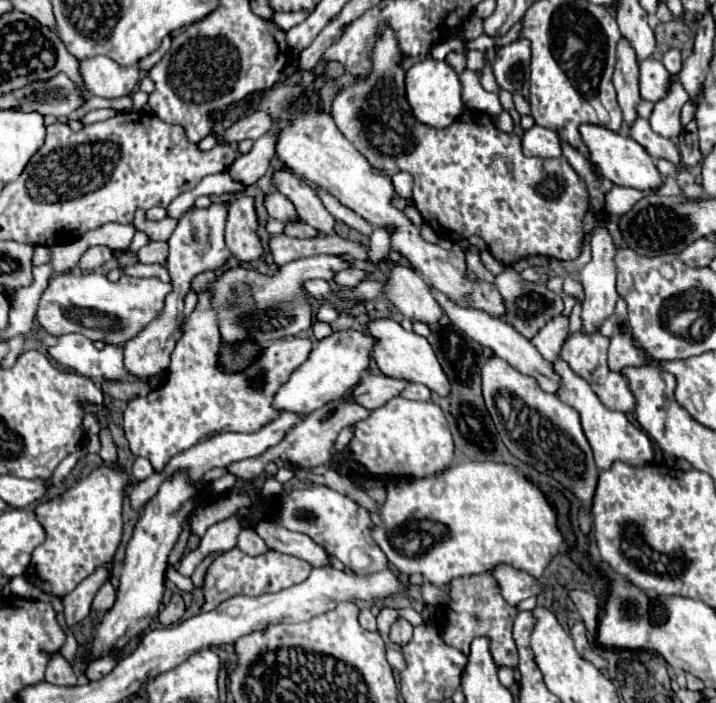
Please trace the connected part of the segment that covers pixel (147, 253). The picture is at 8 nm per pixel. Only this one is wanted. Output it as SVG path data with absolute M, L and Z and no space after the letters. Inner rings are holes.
M149 242L147 246L143 246L137 252L137 262L141 262L141 264L157 262L163 266L167 260L167 250L169 250L169 246L165 242Z

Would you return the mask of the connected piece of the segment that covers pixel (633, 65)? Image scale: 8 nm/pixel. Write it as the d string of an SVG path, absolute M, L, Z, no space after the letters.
M625 38L617 44L617 64L613 74L613 84L617 90L617 100L623 110L623 128L629 130L629 124L637 120L637 106L641 102L639 84L637 84L637 58L633 48Z

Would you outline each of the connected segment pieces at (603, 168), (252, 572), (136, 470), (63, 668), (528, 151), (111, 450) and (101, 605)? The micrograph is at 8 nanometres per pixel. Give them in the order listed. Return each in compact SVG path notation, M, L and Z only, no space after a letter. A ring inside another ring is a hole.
M583 124L579 128L579 132L583 136L583 142L589 148L593 164L613 184L625 186L625 188L635 188L635 190L641 190L641 192L655 192L663 186L665 180L659 174L655 160L635 140L621 136L621 134L615 134L615 132L609 132L607 128L601 128L601 126L591 126L591 124Z
M233 548L229 552L225 552L223 556L219 556L207 576L205 576L205 584L203 584L203 592L205 592L205 606L203 610L213 610L217 604L221 604L221 600L227 600L231 596L261 596L267 592L279 592L285 590L293 584L301 584L311 572L311 566L305 560L299 560L295 556L287 556L281 554L277 550L271 550L265 556L257 556L251 558L245 552L241 552L239 548Z
M135 458L135 462L133 462L133 476L135 476L135 480L145 480L153 472L155 470L153 470L153 466L151 466L151 462L147 458Z
M55 652L47 664L45 682L57 684L57 686L75 686L77 678L71 670L71 664L61 656L61 652Z
M533 126L523 134L523 154L539 158L557 158L561 156L561 140L557 132Z
M101 428L99 430L99 440L101 440L101 458L105 464L113 464L117 462L117 452L115 452L115 444L113 444L113 438L111 438L111 432L109 428Z
M107 582L95 594L95 598L93 598L93 610L107 612L113 606L113 602L115 602L115 588L111 586L111 582Z

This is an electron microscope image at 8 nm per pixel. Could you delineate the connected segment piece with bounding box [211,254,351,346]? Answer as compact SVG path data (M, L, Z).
M319 254L319 256L289 262L275 276L265 276L257 270L247 270L241 266L227 270L213 284L213 300L211 300L211 306L219 318L221 338L229 344L255 340L265 346L271 340L283 336L295 336L311 328L311 320L313 320L311 304L303 292L303 282L311 278L331 280L341 268L351 268L351 262L335 254Z

